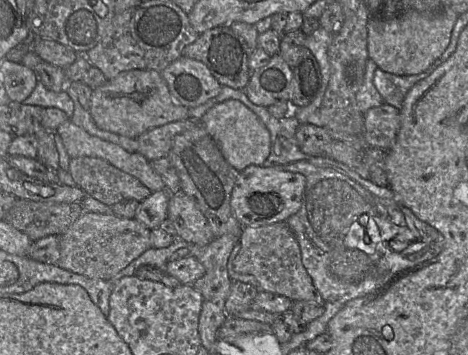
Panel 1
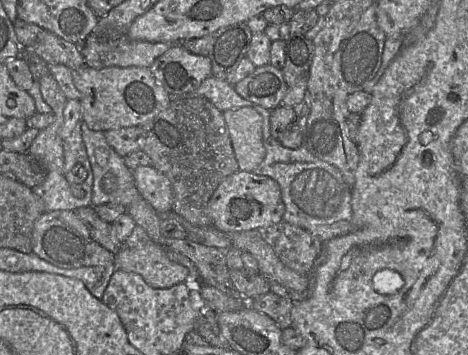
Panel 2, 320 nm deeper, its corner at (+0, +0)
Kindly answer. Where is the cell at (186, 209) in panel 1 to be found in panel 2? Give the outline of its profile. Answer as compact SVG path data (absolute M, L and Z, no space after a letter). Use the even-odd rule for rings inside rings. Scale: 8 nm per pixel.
M138 166L132 173L138 192L158 214L172 211L173 189L165 175L153 166Z

